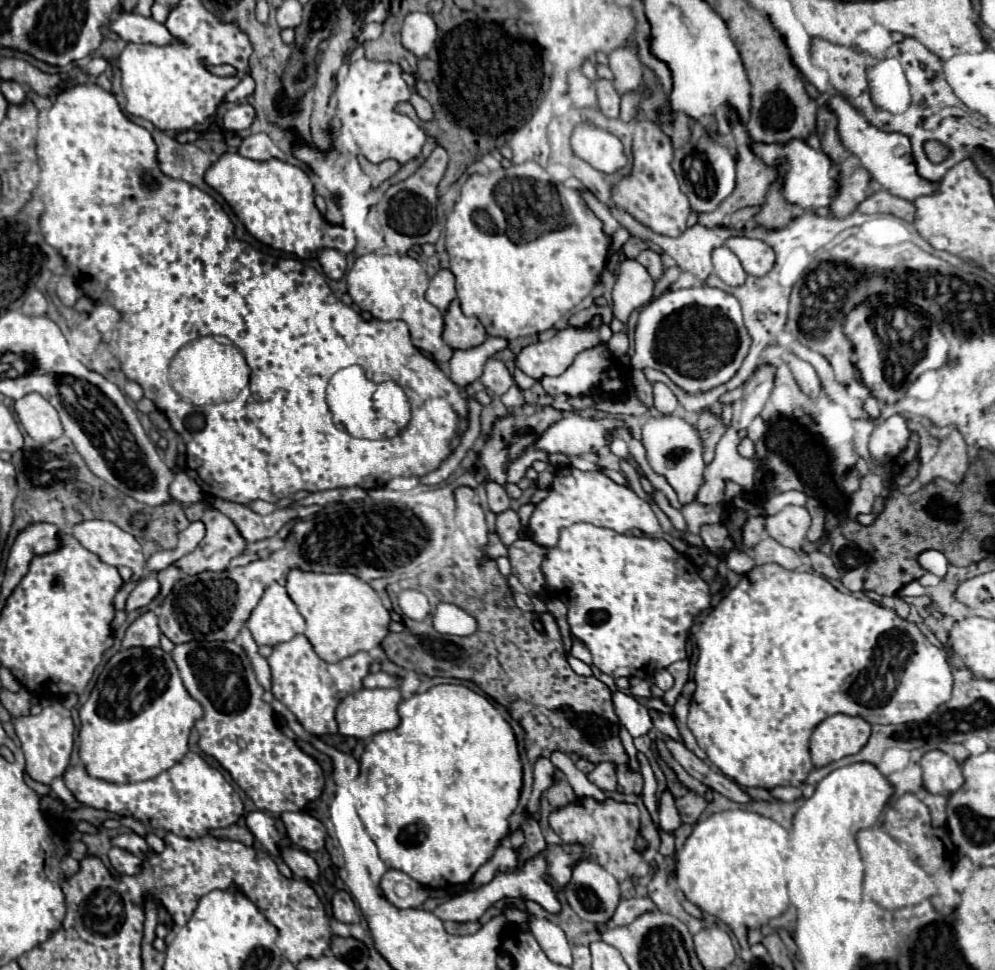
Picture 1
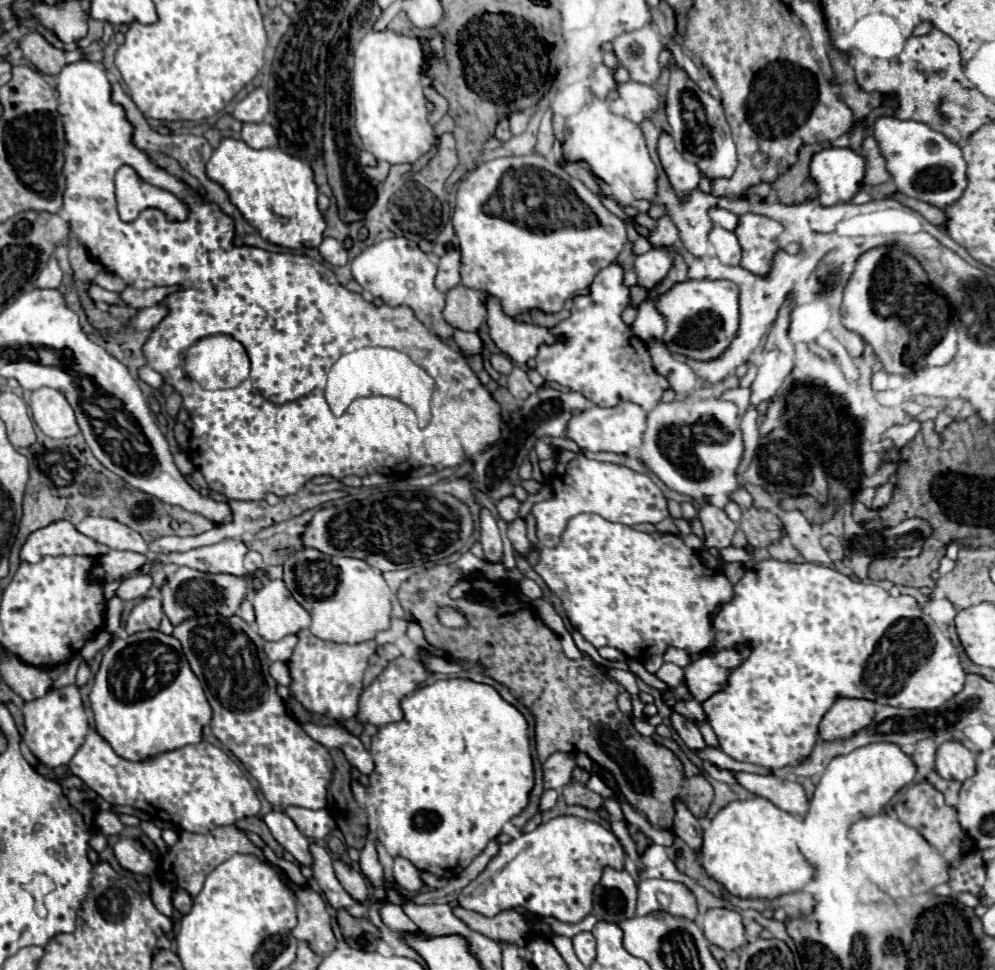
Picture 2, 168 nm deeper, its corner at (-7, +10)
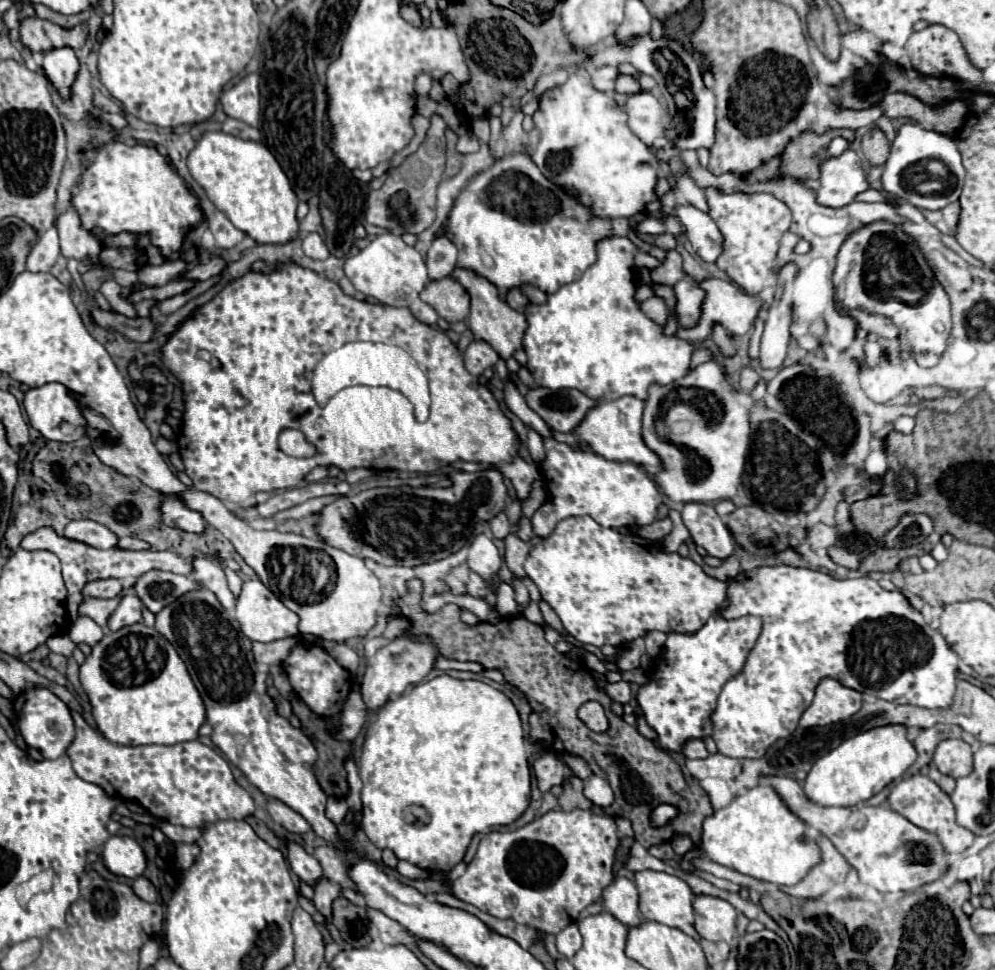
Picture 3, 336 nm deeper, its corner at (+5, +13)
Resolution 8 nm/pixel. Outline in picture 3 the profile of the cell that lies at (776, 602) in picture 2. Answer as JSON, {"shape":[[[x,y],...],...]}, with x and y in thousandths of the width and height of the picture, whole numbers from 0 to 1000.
{"shape":[[[768,584],[734,598],[732,616],[736,621],[728,637],[760,633],[768,645],[748,691],[728,705],[716,736],[716,761],[728,779],[766,781],[776,765],[792,761],[828,695],[901,726],[927,730],[957,726],[965,678],[903,608],[892,610],[872,594],[840,598],[812,586]]]}

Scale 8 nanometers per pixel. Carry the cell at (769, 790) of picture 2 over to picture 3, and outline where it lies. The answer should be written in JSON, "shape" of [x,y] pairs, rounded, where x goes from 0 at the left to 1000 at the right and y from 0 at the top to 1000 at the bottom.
{"shape":[[[772,802],[772,806],[804,845],[834,864],[842,878],[862,897],[868,911],[878,913],[884,920],[919,918],[927,911],[943,907],[953,897],[949,876],[941,862],[923,854],[898,835],[886,835],[892,831],[858,829],[850,833],[830,833],[812,825],[806,810],[798,802]]]}

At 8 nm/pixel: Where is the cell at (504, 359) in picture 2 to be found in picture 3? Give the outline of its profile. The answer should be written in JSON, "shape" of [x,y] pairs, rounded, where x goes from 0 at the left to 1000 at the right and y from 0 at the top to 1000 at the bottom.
{"shape":[[[474,351],[472,357],[466,361],[466,375],[470,379],[470,384],[474,386],[484,386],[490,377],[498,375],[501,365],[496,363],[496,359],[484,351]]]}

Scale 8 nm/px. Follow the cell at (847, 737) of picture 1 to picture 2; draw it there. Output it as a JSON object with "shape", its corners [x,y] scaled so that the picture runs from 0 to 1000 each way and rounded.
{"shape":[[[840,721],[836,731],[824,743],[826,764],[848,764],[872,749],[878,741],[878,725],[872,721]]]}

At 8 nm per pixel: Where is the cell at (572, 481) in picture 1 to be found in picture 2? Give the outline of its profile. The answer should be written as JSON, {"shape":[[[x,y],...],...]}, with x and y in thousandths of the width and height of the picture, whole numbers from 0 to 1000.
{"shape":[[[561,467],[555,504],[555,514],[543,516],[535,523],[535,531],[539,533],[539,552],[545,564],[559,564],[569,539],[581,529],[599,529],[611,537],[627,541],[663,539],[671,533],[669,512],[649,488],[639,488],[627,479],[595,475],[585,467]]]}

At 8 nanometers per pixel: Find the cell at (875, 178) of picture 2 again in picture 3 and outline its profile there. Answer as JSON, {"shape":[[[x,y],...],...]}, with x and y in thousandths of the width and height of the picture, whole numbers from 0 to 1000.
{"shape":[[[876,132],[866,142],[866,155],[868,155],[868,161],[872,163],[872,167],[876,171],[884,171],[884,169],[888,169],[892,165],[894,146],[892,146],[890,138],[884,132]]]}

